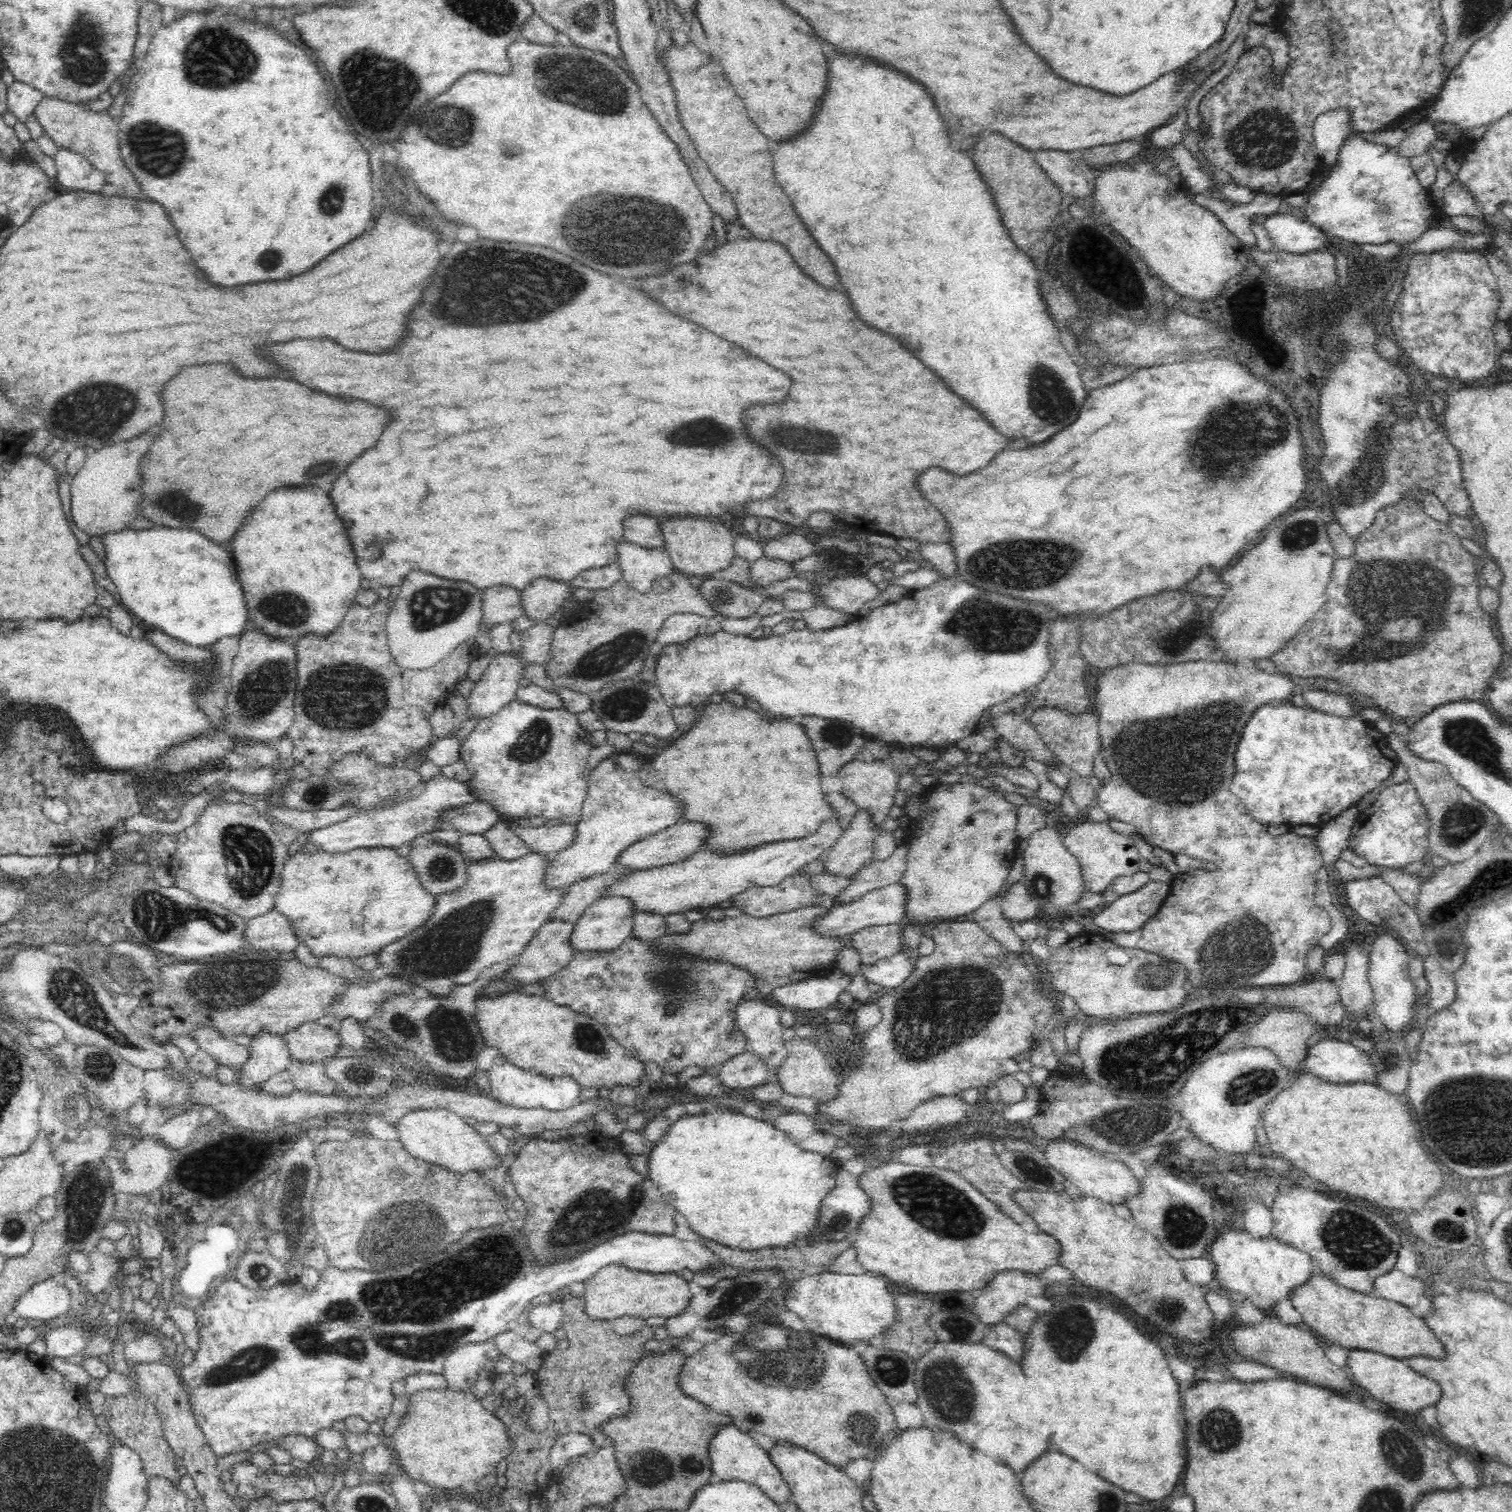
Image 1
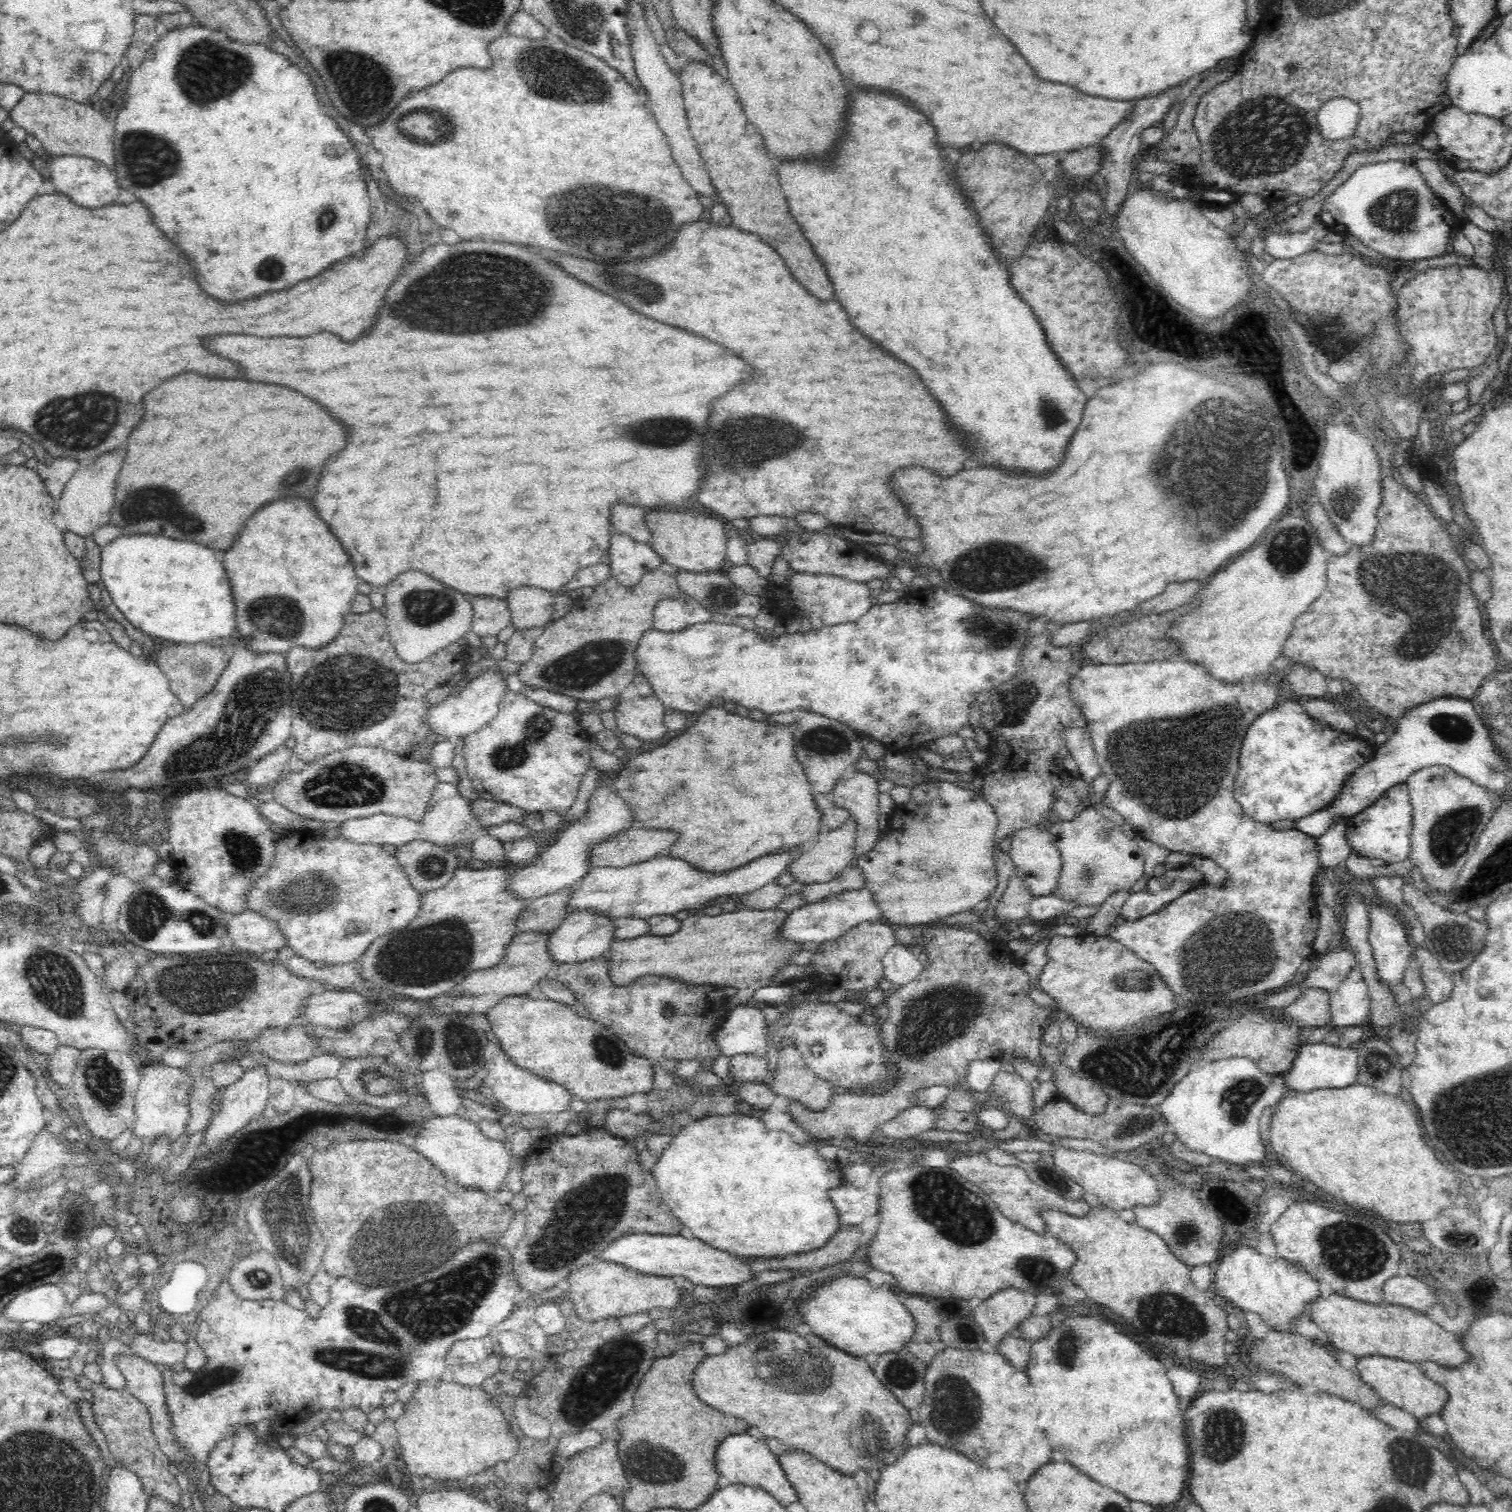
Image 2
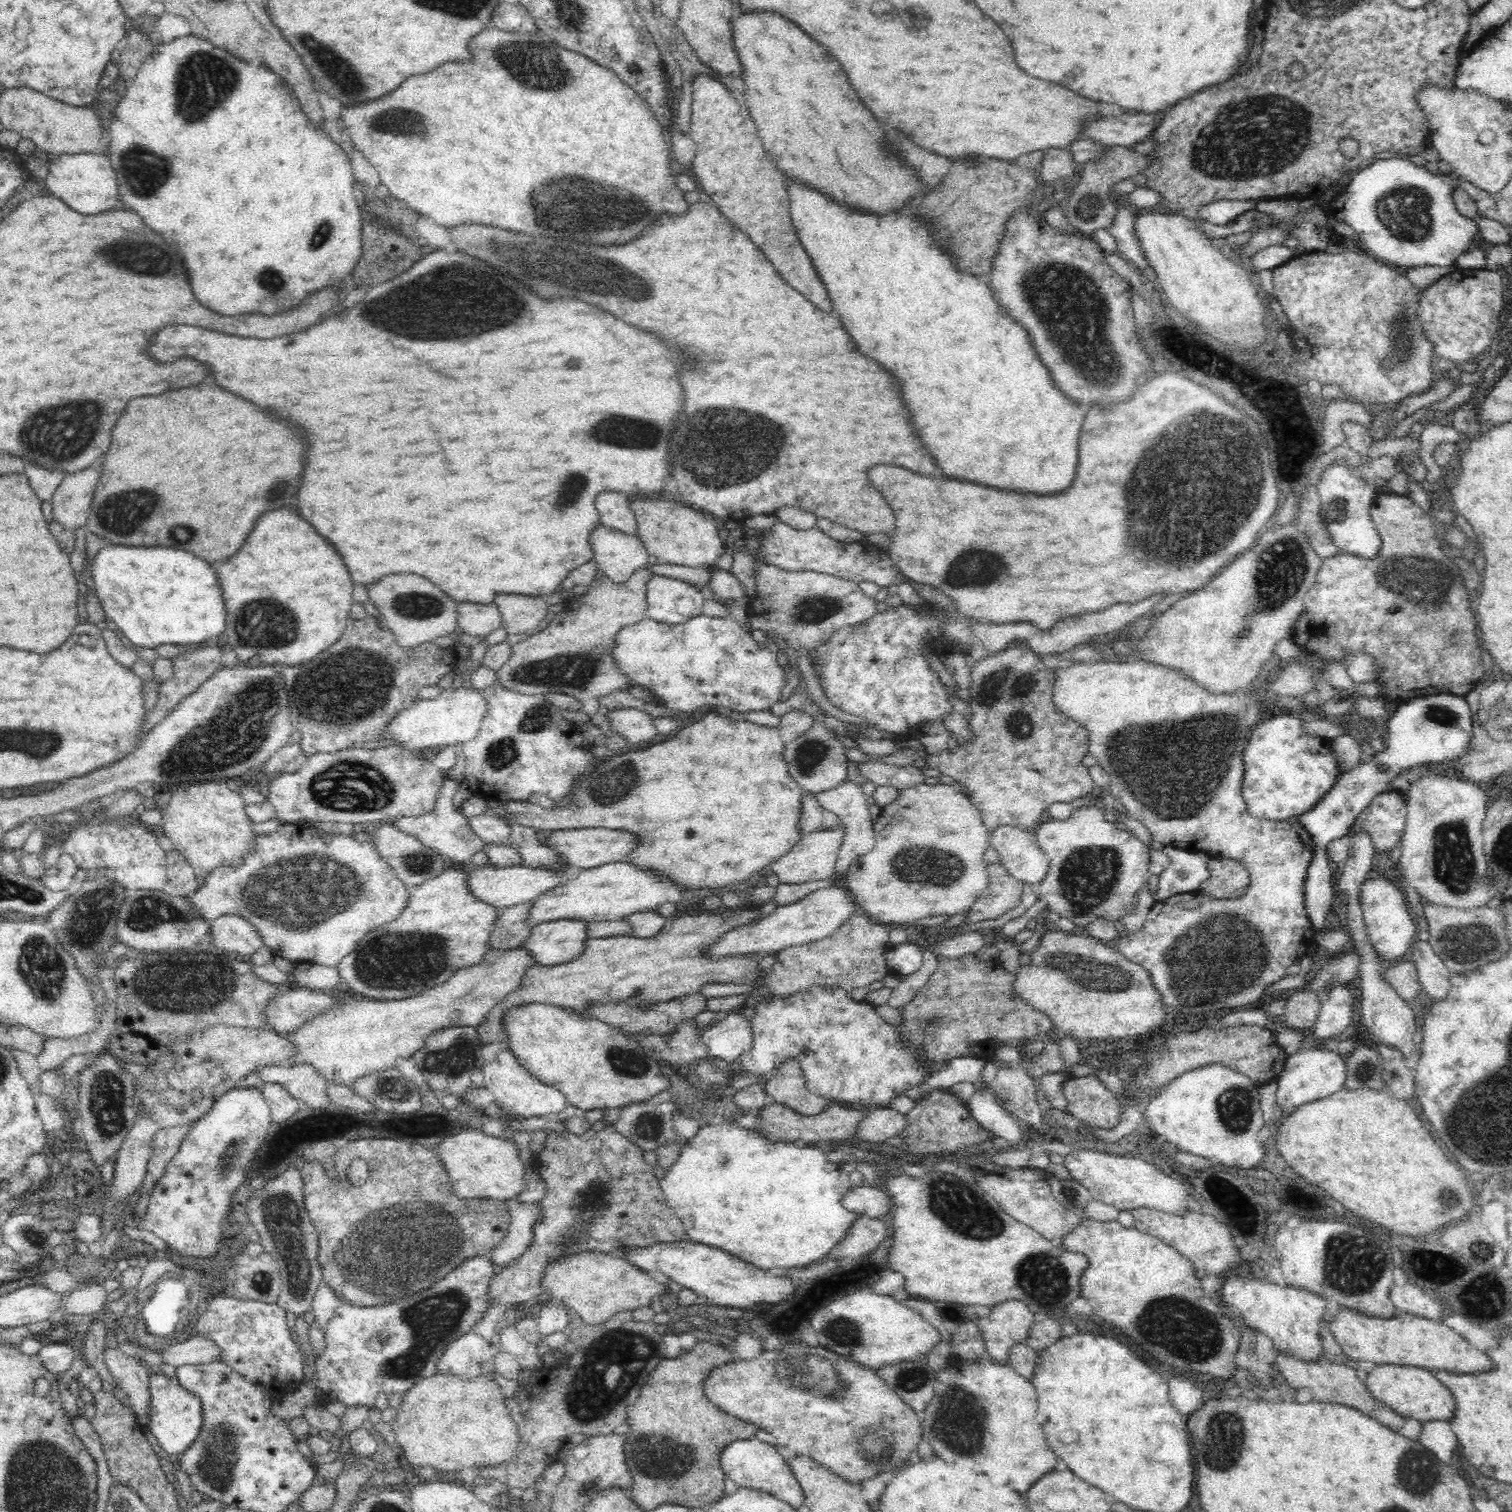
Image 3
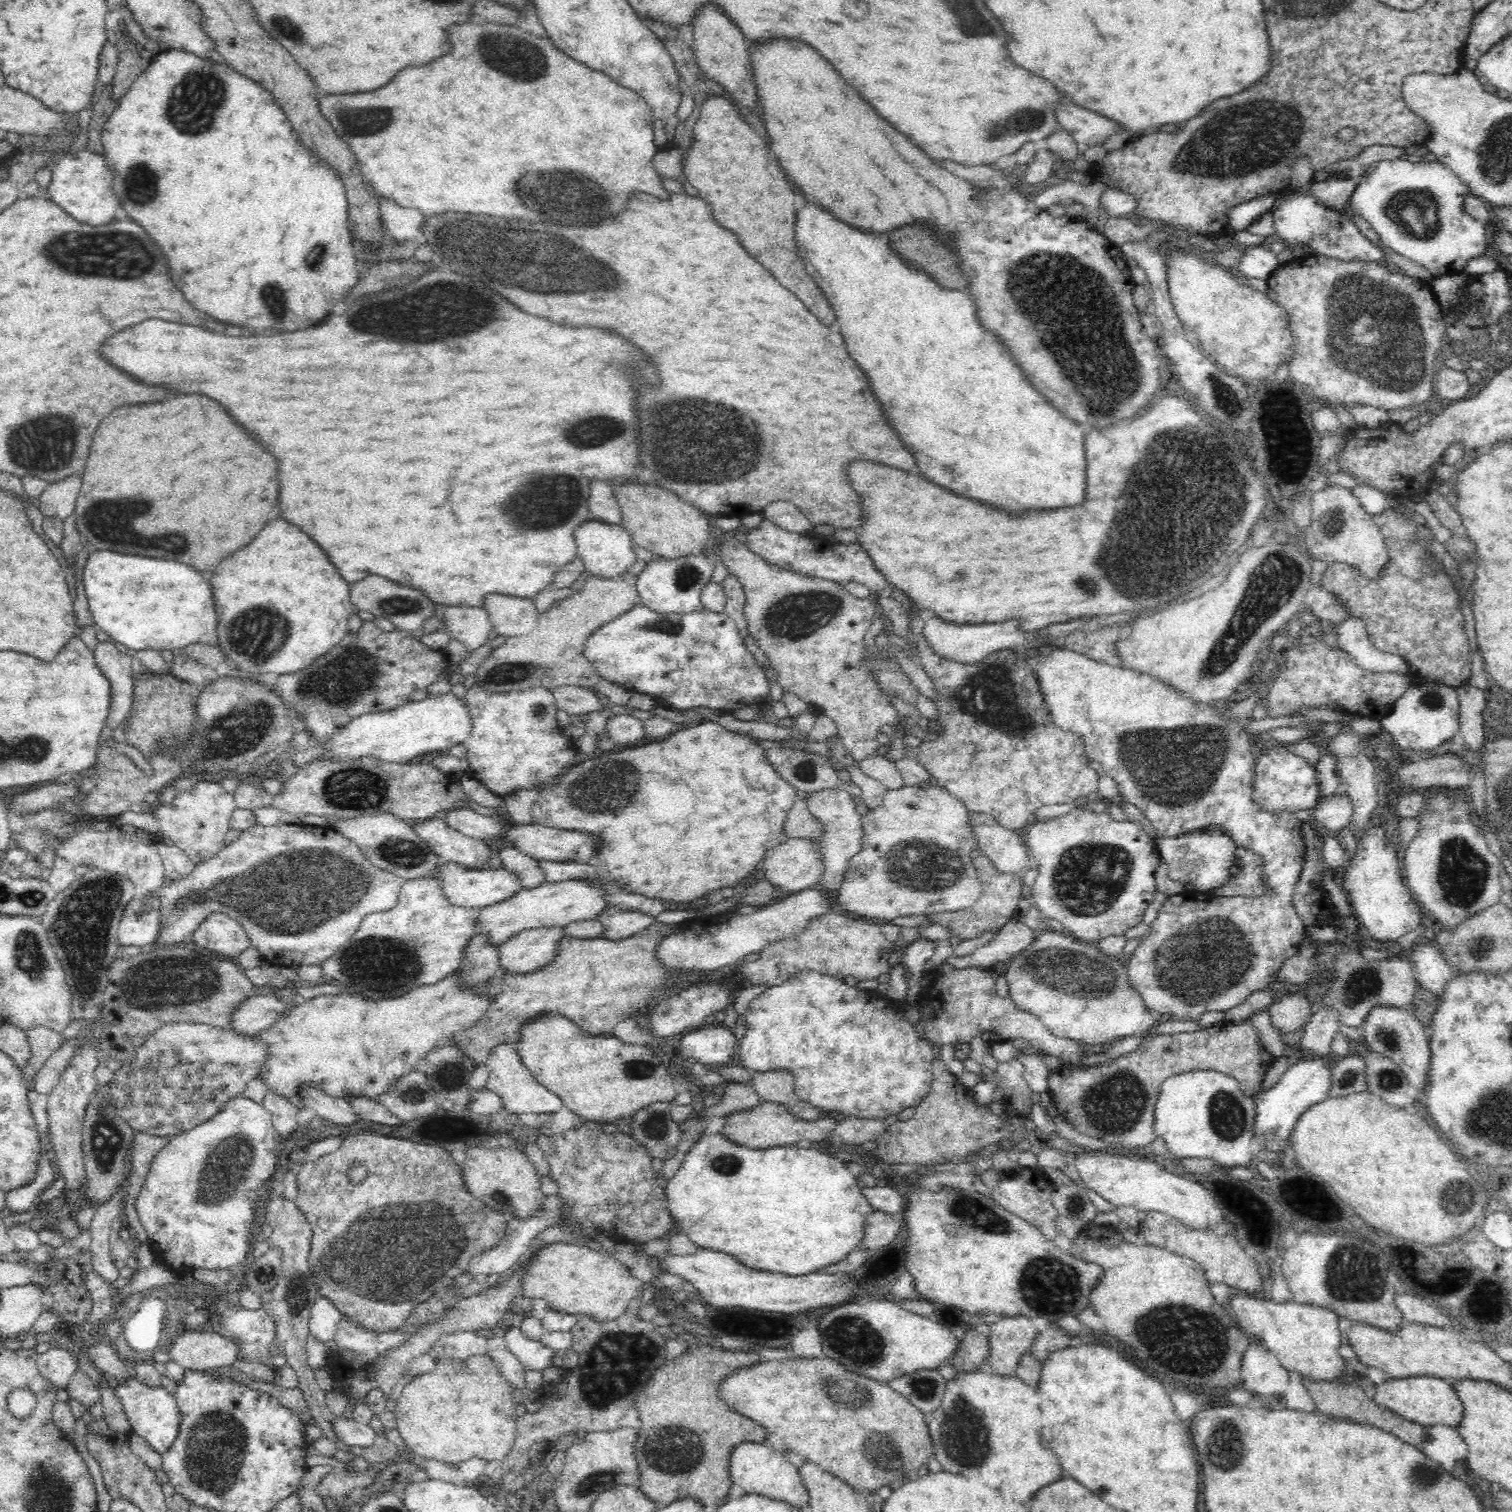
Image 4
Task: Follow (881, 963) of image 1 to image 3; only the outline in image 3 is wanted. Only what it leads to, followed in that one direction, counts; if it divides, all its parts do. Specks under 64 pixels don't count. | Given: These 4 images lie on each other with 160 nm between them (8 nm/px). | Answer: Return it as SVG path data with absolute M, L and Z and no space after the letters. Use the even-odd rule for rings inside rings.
M901 943L891 946L885 954L885 961L891 974L897 976L915 976L921 972L922 954L925 947L922 943Z

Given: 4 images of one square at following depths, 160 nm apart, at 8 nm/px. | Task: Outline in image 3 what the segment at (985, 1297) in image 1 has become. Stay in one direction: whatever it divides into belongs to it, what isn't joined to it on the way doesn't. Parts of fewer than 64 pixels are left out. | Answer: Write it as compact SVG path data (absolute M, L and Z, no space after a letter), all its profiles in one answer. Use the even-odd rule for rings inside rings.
M1018 1299L999 1302L990 1309L989 1316L980 1317L976 1322L982 1333L987 1357L993 1362L1008 1364L1010 1347L1028 1340L1035 1314L1028 1304Z

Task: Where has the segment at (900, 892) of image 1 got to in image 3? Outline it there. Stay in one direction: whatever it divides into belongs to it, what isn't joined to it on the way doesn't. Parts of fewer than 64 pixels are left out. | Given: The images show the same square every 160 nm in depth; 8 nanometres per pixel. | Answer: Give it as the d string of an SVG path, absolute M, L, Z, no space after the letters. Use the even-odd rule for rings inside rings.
M833 885L802 898L794 904L777 906L773 914L764 916L759 922L726 932L718 942L714 942L706 955L723 957L726 955L776 953L790 946L800 946L814 940L828 938L840 929L853 915L858 914L858 903L851 891L844 885Z

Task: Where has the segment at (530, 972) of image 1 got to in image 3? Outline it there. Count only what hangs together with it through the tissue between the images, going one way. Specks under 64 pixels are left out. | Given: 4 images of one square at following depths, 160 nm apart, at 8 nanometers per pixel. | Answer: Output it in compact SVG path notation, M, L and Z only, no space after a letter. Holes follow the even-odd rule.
M522 945L506 950L490 949L484 954L482 962L457 970L446 982L432 988L426 988L424 993L411 998L378 1001L344 994L340 1002L330 1011L302 1024L296 1032L284 1033L284 1037L288 1037L296 1045L296 1054L286 1063L290 1065L310 1063L322 1075L324 1082L330 1081L350 1087L361 1076L396 1068L396 1058L400 1058L400 1056L410 1058L414 1052L423 1047L423 1044L426 1044L426 1037L432 1036L434 1031L446 1027L477 1027L483 1022L490 1010L504 1002L504 999L510 994L519 990L526 970L536 965L530 951Z

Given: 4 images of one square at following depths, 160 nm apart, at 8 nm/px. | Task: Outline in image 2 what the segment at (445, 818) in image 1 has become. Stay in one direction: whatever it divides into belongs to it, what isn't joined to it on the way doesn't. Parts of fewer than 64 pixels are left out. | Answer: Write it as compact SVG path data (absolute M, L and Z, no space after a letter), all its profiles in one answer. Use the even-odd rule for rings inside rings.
M488 797L470 802L470 813L484 829L507 822L526 823L532 816L517 806L496 802Z

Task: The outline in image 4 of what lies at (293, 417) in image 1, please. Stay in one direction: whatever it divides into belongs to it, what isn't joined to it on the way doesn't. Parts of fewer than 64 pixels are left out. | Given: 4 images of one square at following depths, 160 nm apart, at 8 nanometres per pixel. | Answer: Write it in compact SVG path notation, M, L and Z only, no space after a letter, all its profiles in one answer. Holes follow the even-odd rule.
M178 394L178 396L174 396L174 398L166 398L164 402L158 402L158 404L150 404L150 402L148 402L148 404L128 404L128 406L122 406L122 408L114 410L114 412L112 412L104 422L102 422L102 426L98 428L98 434L96 434L94 446L90 448L90 458L86 460L84 468L86 468L86 472L84 472L84 484L82 484L82 488L80 488L80 492L78 494L78 501L74 515L77 519L77 527L82 538L87 541L91 547L96 550L112 550L119 553L124 552L124 554L142 554L142 556L156 556L156 558L174 558L174 560L178 560L178 562L186 562L186 564L194 566L194 568L196 568L196 570L200 570L200 572L214 572L214 570L216 570L216 566L218 566L218 564L220 564L228 554L234 554L238 548L246 546L246 542L250 542L252 538L256 538L256 536L258 536L258 532L260 532L260 528L268 522L270 512L278 508L278 490L280 490L280 486L278 486L278 474L280 474L280 470L278 470L278 460L276 460L270 452L266 452L266 450L264 450L264 446L262 446L256 438L252 438L252 436L250 436L250 434L248 434L240 424L236 424L236 422L234 422L234 418L226 412L226 408L224 408L224 406L220 406L216 400L208 398L206 394ZM122 522L124 522L124 526L128 526L132 532L136 532L136 534L138 534L138 536L134 536L134 538L136 538L136 540L134 540L134 546L122 546Z

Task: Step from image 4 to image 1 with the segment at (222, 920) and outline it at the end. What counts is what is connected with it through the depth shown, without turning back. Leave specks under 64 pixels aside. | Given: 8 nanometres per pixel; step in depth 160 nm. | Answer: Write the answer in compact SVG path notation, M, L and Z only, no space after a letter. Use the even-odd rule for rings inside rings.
M275 908L247 922L245 944L261 952L294 952L300 944L289 919Z

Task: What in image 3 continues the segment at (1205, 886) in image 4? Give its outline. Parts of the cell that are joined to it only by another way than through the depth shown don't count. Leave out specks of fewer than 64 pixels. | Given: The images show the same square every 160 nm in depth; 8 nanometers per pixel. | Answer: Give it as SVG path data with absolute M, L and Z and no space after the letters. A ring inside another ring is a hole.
M1169 845L1165 846L1164 852L1171 859L1171 864L1159 874L1158 890L1152 895L1155 903L1176 894L1200 889L1202 882L1210 878L1208 862L1214 860L1214 857Z

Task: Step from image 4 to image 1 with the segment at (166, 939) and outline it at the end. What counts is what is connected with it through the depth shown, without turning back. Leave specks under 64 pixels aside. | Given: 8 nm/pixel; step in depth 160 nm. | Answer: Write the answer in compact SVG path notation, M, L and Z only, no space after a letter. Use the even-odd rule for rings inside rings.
M304 847L286 860L282 874L282 888L274 908L289 919L298 941L310 947L314 956L339 956L358 959L377 954L384 948L407 935L414 933L434 914L437 898L429 894L420 883L418 874L409 859L399 856L392 847L357 848L346 853L324 853Z

